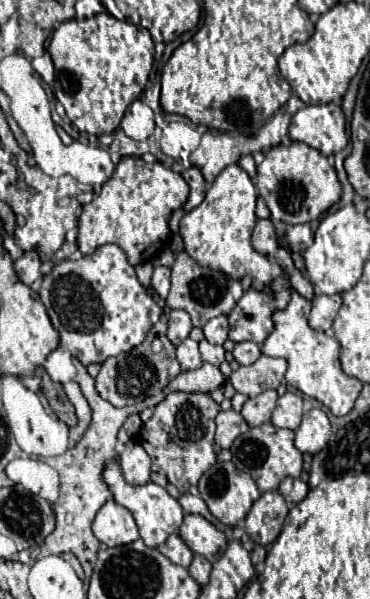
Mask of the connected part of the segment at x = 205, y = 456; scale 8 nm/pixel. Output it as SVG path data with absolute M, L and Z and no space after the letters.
M170 393L142 425L140 443L152 457L152 471L164 473L180 493L188 493L188 487L196 485L204 471L216 463L214 417L218 411L220 405L208 393Z

